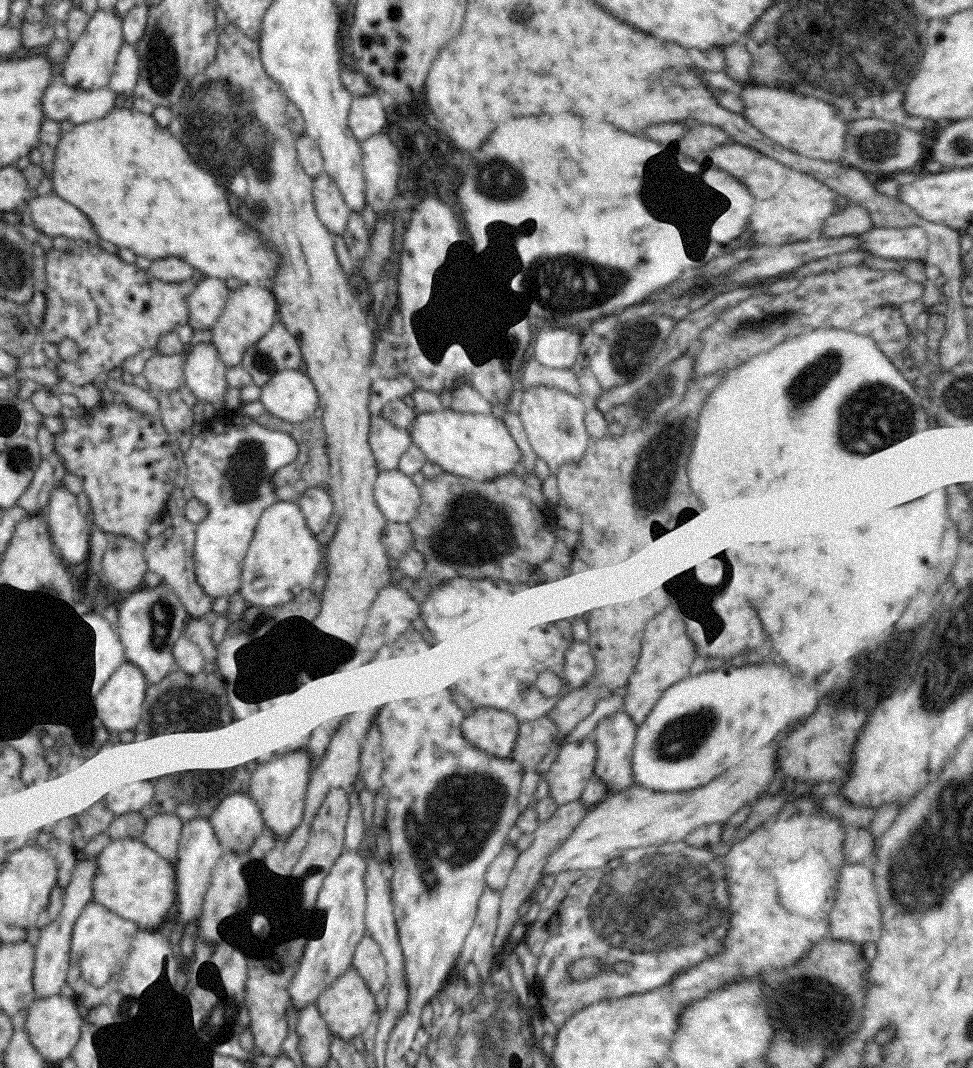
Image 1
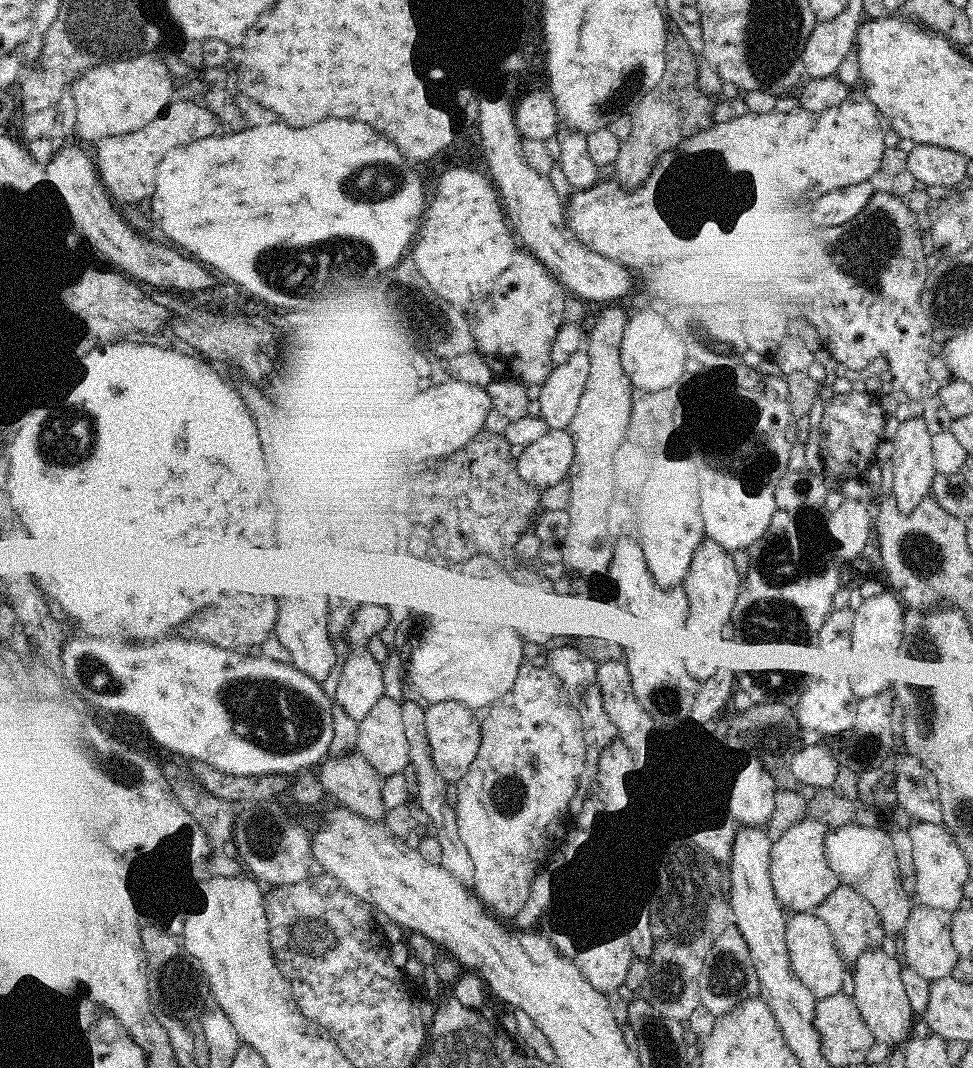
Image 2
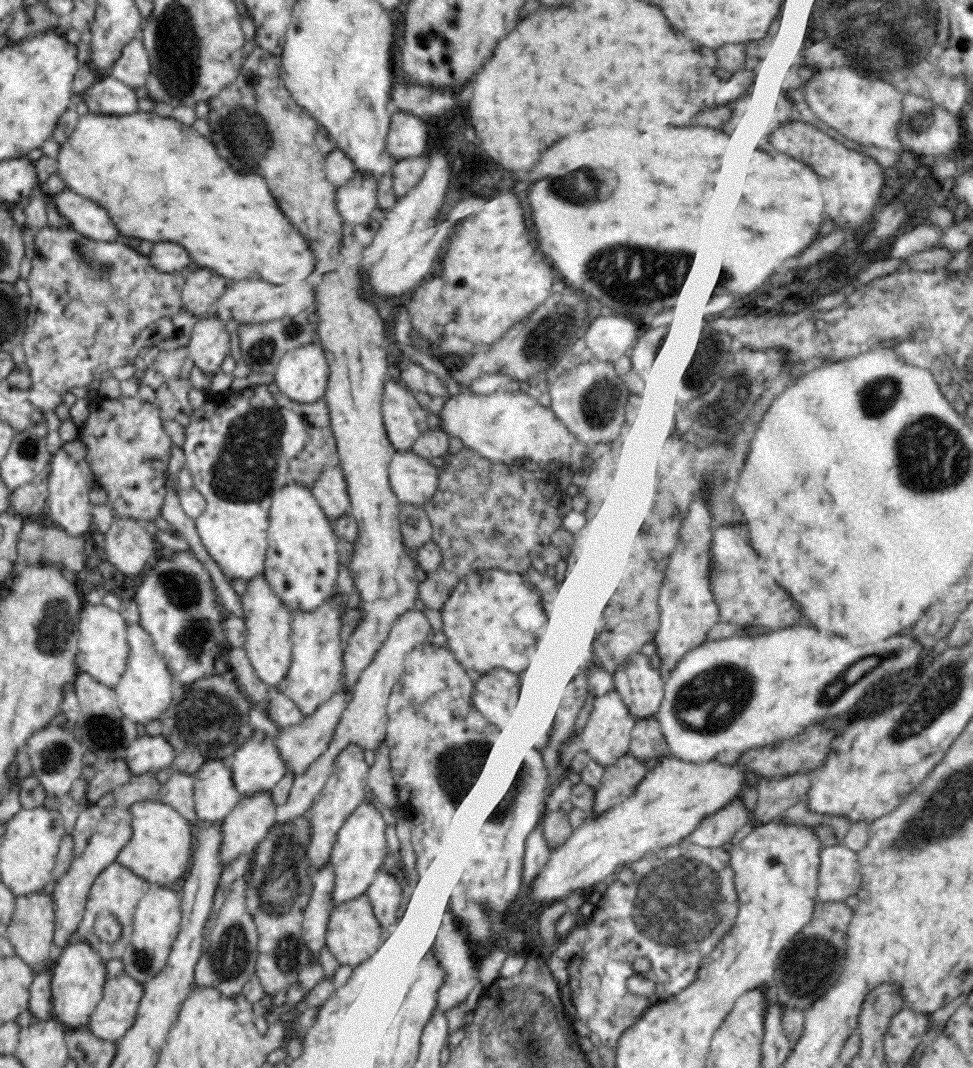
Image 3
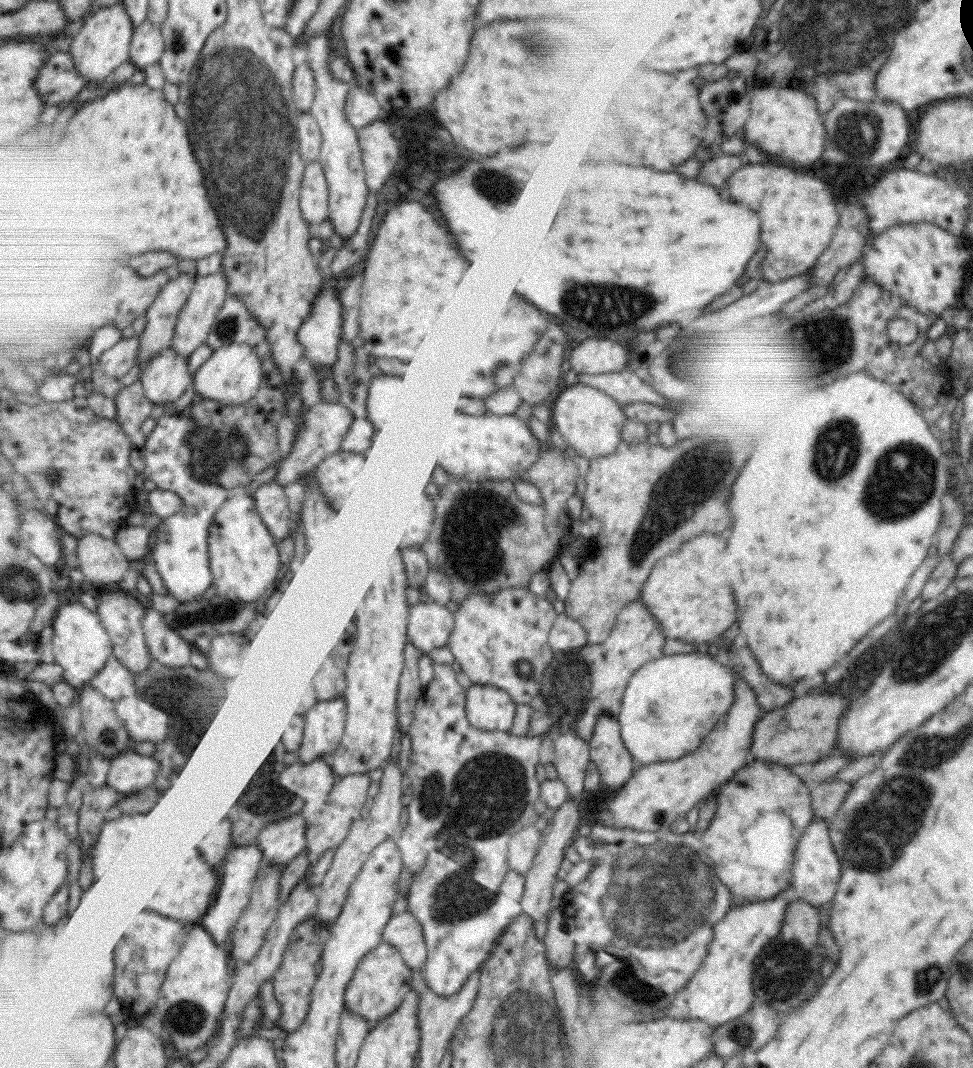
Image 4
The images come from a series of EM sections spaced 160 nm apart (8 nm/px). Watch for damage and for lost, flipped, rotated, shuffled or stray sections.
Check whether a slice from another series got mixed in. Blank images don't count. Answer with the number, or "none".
none

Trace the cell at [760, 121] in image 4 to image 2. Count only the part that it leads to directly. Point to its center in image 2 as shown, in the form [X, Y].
[115, 99]

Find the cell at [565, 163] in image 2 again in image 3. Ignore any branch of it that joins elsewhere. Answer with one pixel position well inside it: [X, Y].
[355, 200]

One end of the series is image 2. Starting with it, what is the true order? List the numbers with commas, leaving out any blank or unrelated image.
2, 3, 1, 4

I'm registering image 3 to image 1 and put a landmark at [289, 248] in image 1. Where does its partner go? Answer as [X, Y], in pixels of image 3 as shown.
[291, 251]

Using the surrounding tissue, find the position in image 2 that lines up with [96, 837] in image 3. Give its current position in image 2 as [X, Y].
[876, 859]

